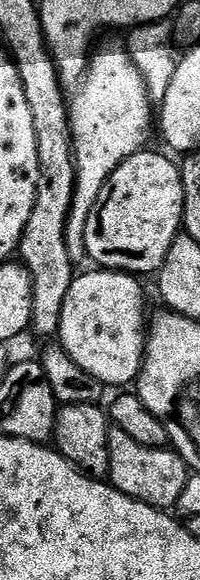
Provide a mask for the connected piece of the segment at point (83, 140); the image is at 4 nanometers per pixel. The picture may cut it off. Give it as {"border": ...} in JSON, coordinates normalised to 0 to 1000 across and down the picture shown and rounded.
{"border":[[[620,78],[545,79],[530,86],[490,84],[445,102],[445,119],[425,122],[400,148],[380,150],[370,166],[345,176],[345,217],[365,222],[365,269],[385,281],[385,309],[365,333],[365,357],[335,379],[335,441],[370,455],[405,455],[445,445],[425,402],[435,400],[435,372],[455,372],[455,359],[475,359],[475,345],[495,331],[515,331],[515,317],[655,269],[750,250],[745,229],[775,224],[775,178],[745,167],[745,153],[695,131],[695,117],[655,103],[640,84]]]}

